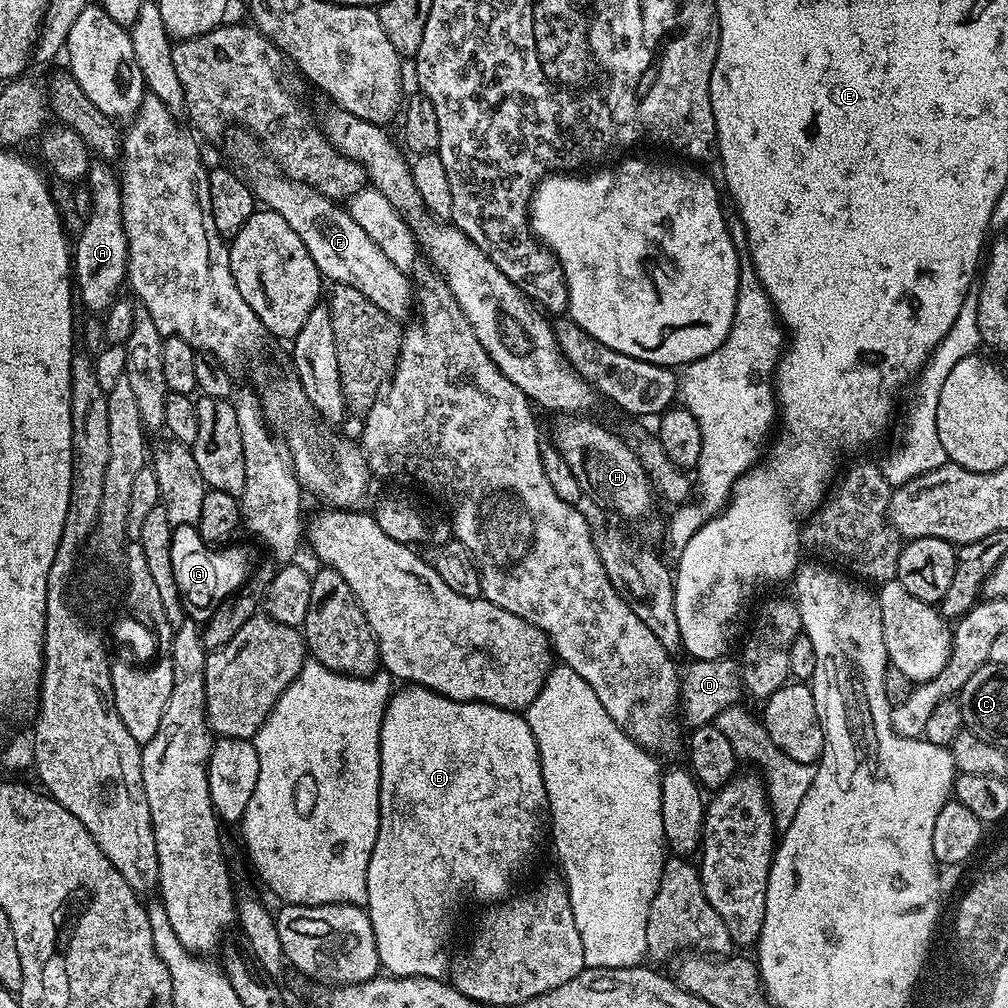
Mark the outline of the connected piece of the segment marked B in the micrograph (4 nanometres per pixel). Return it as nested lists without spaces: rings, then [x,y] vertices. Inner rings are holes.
[[[410,684],[393,691],[386,706],[386,714],[382,718],[382,730],[380,731],[380,825],[378,826],[378,838],[374,842],[374,850],[370,854],[370,866],[366,870],[366,890],[368,891],[368,902],[366,911],[372,929],[374,930],[374,942],[378,946],[378,958],[380,959],[381,969],[385,973],[394,976],[425,976],[435,980],[444,980],[450,968],[450,955],[448,956],[448,943],[452,940],[452,931],[456,928],[456,911],[463,906],[464,900],[470,904],[482,904],[488,902],[500,902],[509,895],[508,891],[512,888],[512,883],[516,880],[516,875],[524,868],[524,863],[532,856],[532,851],[536,848],[536,839],[540,836],[540,823],[545,823],[546,809],[548,807],[548,795],[546,786],[542,782],[542,766],[540,765],[540,755],[538,754],[538,742],[530,730],[527,719],[519,711],[510,708],[499,708],[493,704],[477,704],[475,702],[465,702],[462,700],[451,700],[442,694],[438,694],[429,688],[423,688],[420,684]]]

